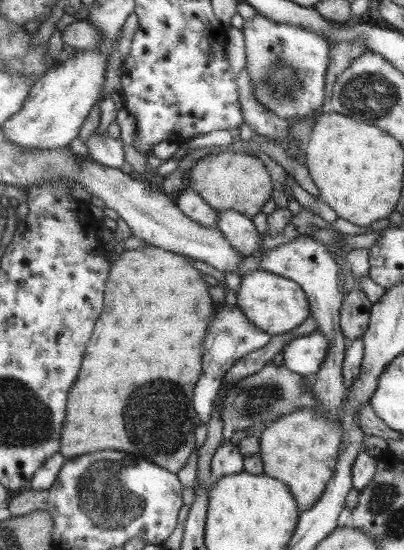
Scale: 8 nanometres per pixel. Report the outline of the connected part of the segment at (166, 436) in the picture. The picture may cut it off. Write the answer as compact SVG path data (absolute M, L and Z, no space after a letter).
M146 245L124 250L114 258L104 292L104 308L97 330L92 330L89 346L81 359L81 374L69 390L67 416L61 430L60 450L66 460L95 450L121 450L137 454L145 461L177 474L193 450L193 432L201 424L191 408L191 392L201 372L201 340L212 318L211 298L199 272L183 255Z

